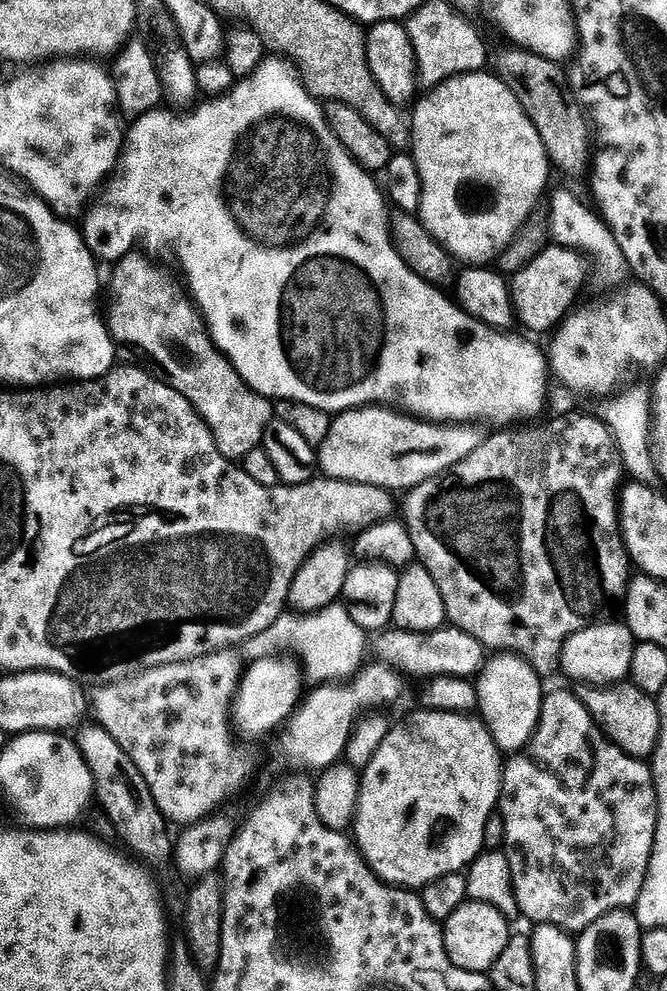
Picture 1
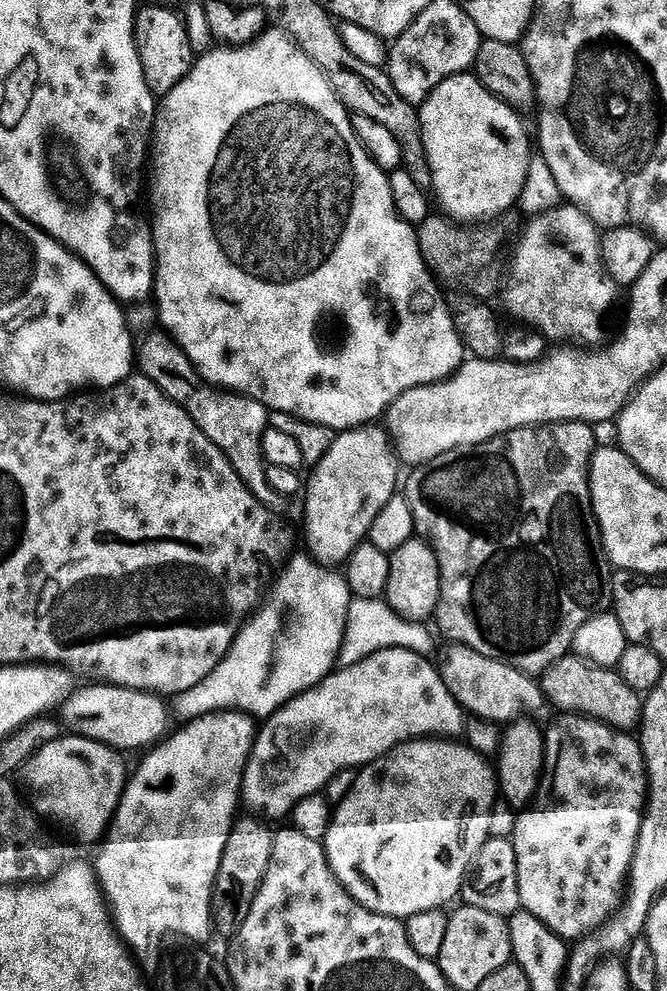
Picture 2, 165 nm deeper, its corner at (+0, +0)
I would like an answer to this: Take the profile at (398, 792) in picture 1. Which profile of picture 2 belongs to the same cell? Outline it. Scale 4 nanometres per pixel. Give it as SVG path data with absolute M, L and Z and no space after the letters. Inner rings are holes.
M421 738L400 744L397 748L393 748L388 755L380 757L372 764L365 764L363 768L359 769L357 776L360 777L353 782L352 789L345 794L340 808L338 804L335 809L332 824L328 827L328 834L322 841L324 848L328 851L328 861L336 877L358 903L366 906L372 912L407 921L409 917L422 914L424 911L445 909L455 896L457 899L461 895L466 870L471 866L478 850L482 850L482 846L490 838L490 814L498 799L497 773L494 771L493 765L491 768L484 760L487 759L481 753L468 747L467 743L457 742L452 738Z

